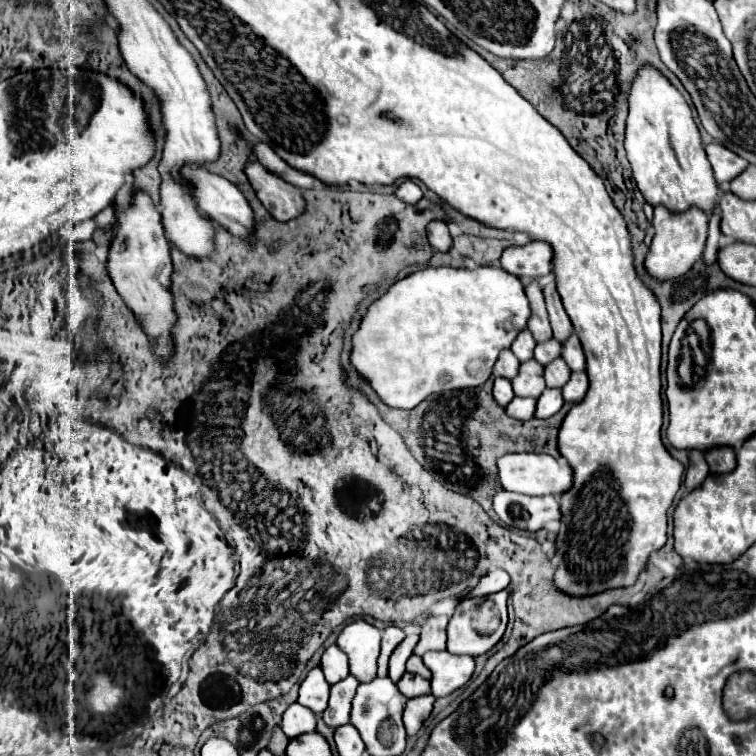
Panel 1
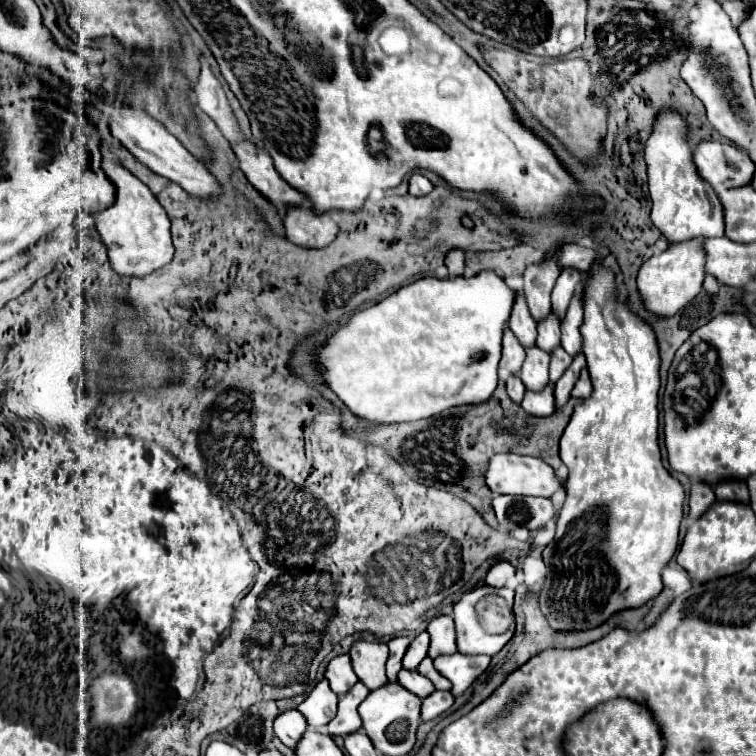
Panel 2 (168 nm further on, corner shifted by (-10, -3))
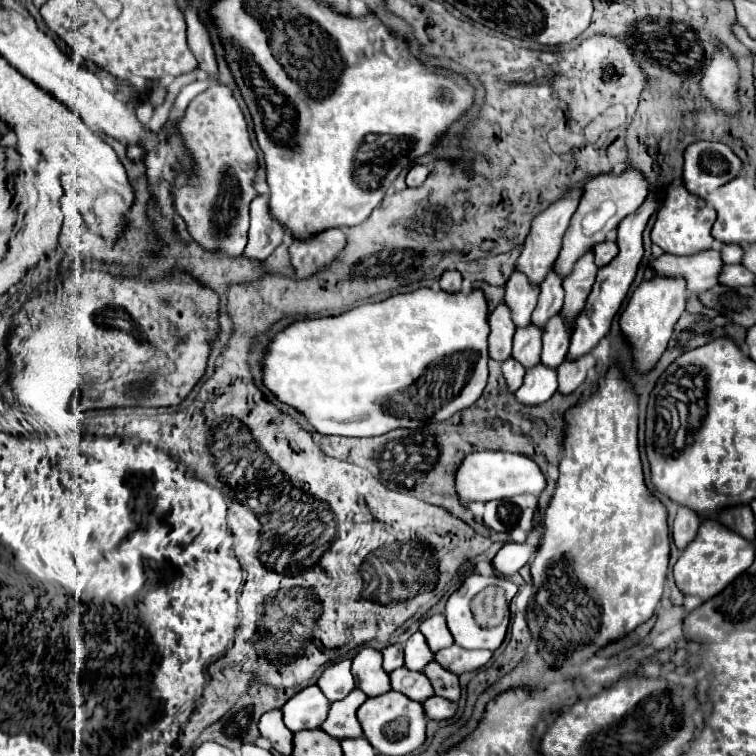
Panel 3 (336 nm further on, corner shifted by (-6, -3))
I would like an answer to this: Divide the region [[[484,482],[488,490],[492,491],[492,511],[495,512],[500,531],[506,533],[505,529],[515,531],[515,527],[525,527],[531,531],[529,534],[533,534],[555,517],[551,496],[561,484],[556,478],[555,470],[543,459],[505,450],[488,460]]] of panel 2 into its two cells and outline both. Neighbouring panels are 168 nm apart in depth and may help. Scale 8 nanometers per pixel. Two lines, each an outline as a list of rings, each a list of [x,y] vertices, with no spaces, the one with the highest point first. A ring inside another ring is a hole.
[[[508,450],[490,457],[484,470],[484,482],[492,494],[545,498],[551,498],[561,485],[560,480],[556,478],[555,470],[548,462],[535,456],[525,456]]]
[[[492,494],[492,511],[500,531],[515,531],[515,527],[529,529],[533,534],[555,517],[551,498]]]

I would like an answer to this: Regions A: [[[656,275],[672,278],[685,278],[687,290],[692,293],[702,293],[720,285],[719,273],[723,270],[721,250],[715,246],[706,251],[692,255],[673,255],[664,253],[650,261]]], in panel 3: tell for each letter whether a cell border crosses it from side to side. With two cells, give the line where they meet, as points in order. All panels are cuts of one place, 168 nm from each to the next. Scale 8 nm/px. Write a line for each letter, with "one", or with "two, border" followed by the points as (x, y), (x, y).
A: one

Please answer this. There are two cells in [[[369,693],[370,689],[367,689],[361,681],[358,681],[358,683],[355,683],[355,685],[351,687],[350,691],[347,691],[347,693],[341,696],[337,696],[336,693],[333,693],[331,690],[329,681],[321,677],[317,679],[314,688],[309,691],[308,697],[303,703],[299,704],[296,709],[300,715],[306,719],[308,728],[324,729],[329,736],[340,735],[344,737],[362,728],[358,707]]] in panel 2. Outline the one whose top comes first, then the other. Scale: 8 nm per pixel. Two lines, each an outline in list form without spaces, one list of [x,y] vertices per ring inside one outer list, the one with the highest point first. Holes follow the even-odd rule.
[[[324,677],[317,679],[308,697],[296,707],[300,715],[306,719],[308,728],[321,730],[335,717],[337,708],[338,696],[333,693],[329,681]]]
[[[361,681],[355,683],[350,691],[338,696],[338,708],[335,717],[327,723],[324,731],[329,736],[347,736],[362,728],[361,716],[358,712],[359,704],[369,695],[367,689]]]

